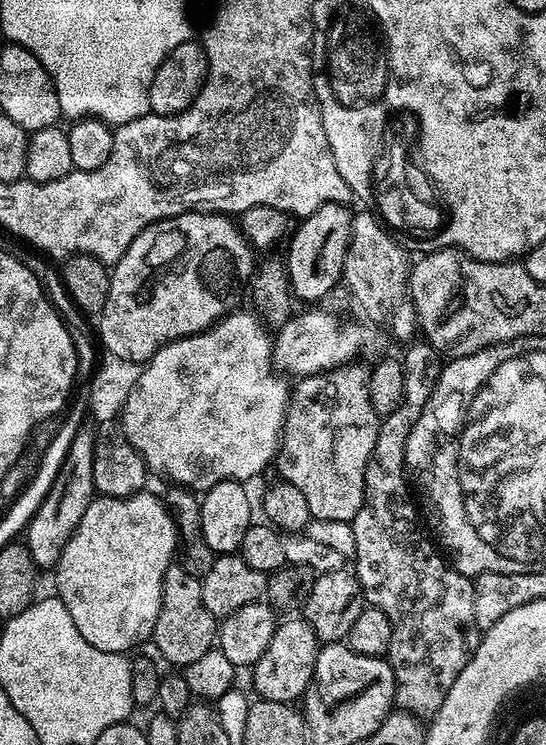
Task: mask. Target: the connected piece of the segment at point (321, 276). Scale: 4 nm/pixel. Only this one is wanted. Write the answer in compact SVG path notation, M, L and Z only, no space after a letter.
M327 203L305 217L291 233L286 257L293 295L300 301L322 299L343 277L345 256L352 239L353 211L345 204Z

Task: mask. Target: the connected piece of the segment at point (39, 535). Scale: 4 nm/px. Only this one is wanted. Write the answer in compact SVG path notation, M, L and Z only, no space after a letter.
M82 426L77 430L68 447L68 453L60 463L60 469L56 471L50 490L36 507L36 513L32 515L32 520L26 529L26 543L37 569L55 569L57 562L62 558L62 550L66 542L70 542L74 530L78 530L78 522L82 522L82 514L86 514L86 510L97 495L94 486L95 441L96 434L91 427L88 429L88 426Z

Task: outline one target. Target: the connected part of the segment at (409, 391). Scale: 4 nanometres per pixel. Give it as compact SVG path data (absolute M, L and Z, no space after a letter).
M412 342L402 355L404 366L404 400L388 416L383 417L378 430L378 438L374 442L374 450L370 454L370 462L366 466L364 479L364 501L358 514L350 522L354 530L354 571L364 591L364 599L373 608L380 608L390 618L392 633L390 634L390 650L387 654L389 666L394 670L396 679L395 707L401 713L408 713L420 722L431 722L442 710L442 702L446 702L446 694L450 694L450 686L462 674L462 670L475 654L480 645L482 629L476 625L474 618L473 581L457 572L447 559L436 553L436 548L420 533L416 525L416 508L412 505L412 496L408 493L409 477L406 475L406 442L410 438L410 430L422 418L428 408L432 392L440 380L442 353L430 343Z

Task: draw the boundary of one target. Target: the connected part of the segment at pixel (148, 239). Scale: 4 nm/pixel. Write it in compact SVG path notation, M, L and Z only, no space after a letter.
M186 212L183 216L169 216L166 220L160 220L156 224L149 224L142 230L142 234L138 234L138 238L134 238L134 242L130 242L130 246L126 250L126 254L122 254L122 258L111 269L110 272L110 290L106 298L106 306L98 314L100 320L100 340L104 343L104 348L115 359L120 362L127 362L137 366L143 365L151 360L154 353L162 346L166 346L175 340L181 340L187 336L197 336L199 332L207 332L213 324L224 319L225 316L237 311L240 296L236 291L240 288L240 283L251 281L254 271L254 263L252 264L252 255L254 249L248 243L248 239L244 237L243 231L238 227L235 219L229 218L224 214L213 214L210 212Z

